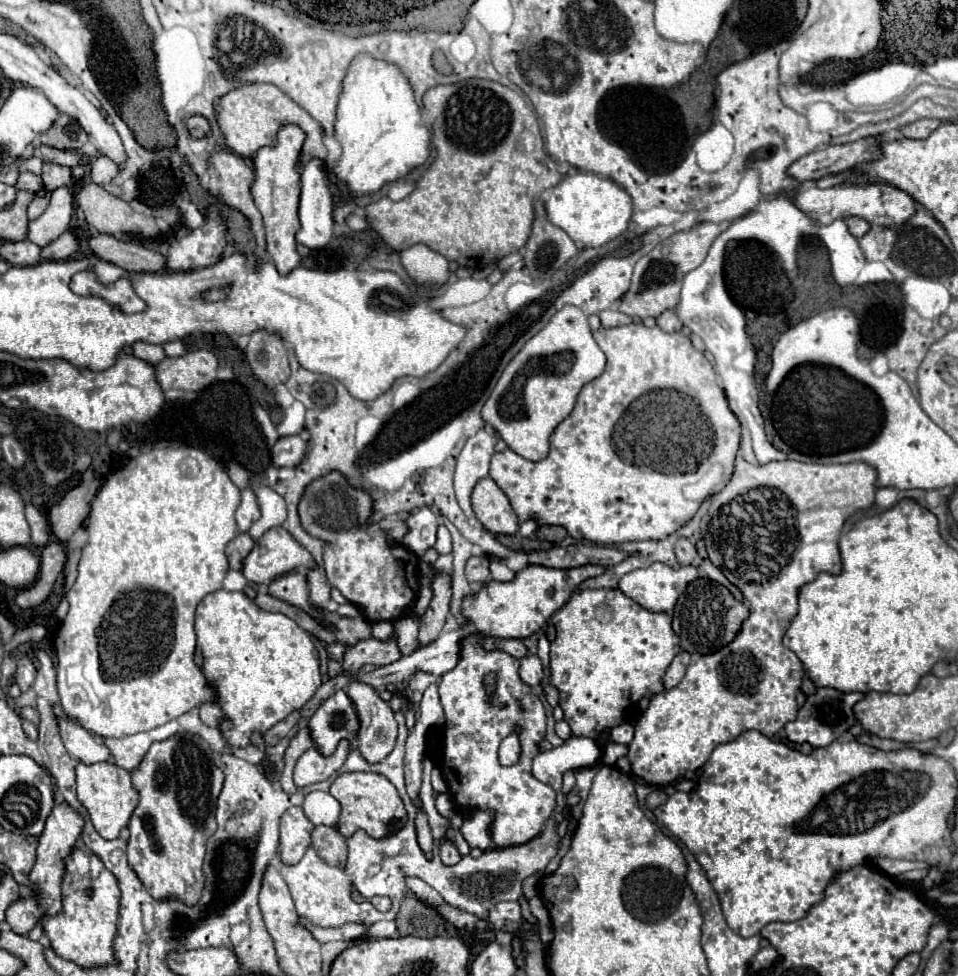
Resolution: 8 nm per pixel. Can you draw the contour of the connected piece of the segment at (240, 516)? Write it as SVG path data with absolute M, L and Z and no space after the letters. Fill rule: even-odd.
M244 488L242 490L242 500L240 500L240 506L236 510L236 522L238 522L238 528L242 532L246 532L250 528L252 522L256 522L260 518L260 508L258 508L258 500L252 492L252 488Z

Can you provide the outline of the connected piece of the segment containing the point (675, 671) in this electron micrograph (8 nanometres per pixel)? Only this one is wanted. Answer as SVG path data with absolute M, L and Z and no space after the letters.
M682 650L680 654L676 654L676 656L674 656L674 660L672 660L672 664L668 666L666 676L664 676L664 686L666 686L668 690L670 690L670 688L674 688L674 686L682 680L682 676L686 674L688 664L690 664L690 652Z

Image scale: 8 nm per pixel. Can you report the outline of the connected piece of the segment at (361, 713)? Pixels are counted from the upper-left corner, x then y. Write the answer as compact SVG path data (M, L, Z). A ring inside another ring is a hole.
M350 682L346 688L348 698L354 702L356 712L358 712L358 720L360 720L360 730L356 736L356 748L362 752L362 758L370 764L378 764L378 760L384 760L396 744L396 734L398 734L398 724L394 720L394 712L388 706L388 702L384 702L378 692L362 682Z

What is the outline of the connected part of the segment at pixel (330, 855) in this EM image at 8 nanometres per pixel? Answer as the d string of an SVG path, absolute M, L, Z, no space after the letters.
M316 826L312 830L312 844L328 864L338 866L344 860L344 836L332 826Z

